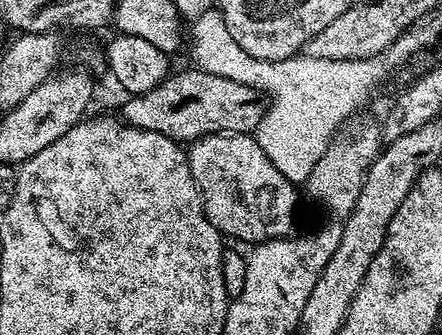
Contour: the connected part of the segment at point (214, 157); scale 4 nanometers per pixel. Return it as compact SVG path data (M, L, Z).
M248 133L207 135L188 146L187 156L207 219L211 219L226 238L256 243L290 236L293 208L297 205L294 182L286 179L275 163L263 155L256 136Z

